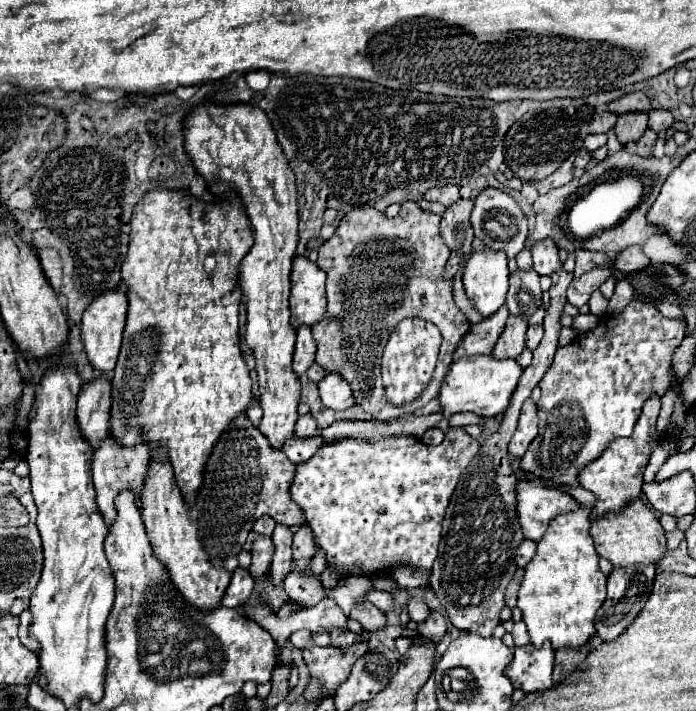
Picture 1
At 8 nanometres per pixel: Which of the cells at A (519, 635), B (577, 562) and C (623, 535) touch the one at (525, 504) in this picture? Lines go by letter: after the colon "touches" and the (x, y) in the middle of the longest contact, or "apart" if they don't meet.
A: apart
B: touches (555, 517)
C: apart

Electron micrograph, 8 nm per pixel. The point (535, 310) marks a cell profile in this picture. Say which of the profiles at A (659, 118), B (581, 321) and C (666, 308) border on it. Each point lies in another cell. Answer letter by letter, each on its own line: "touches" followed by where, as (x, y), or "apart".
A: apart
B: apart
C: apart

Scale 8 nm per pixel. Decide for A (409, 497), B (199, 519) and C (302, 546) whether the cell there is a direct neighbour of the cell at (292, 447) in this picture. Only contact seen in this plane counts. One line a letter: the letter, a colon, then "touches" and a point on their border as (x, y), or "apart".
A: touches (312, 455)
B: touches (287, 457)
C: apart

